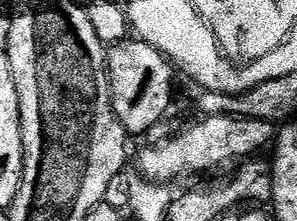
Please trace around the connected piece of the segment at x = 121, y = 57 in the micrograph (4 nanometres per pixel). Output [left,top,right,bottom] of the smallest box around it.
[105,39,176,133]

